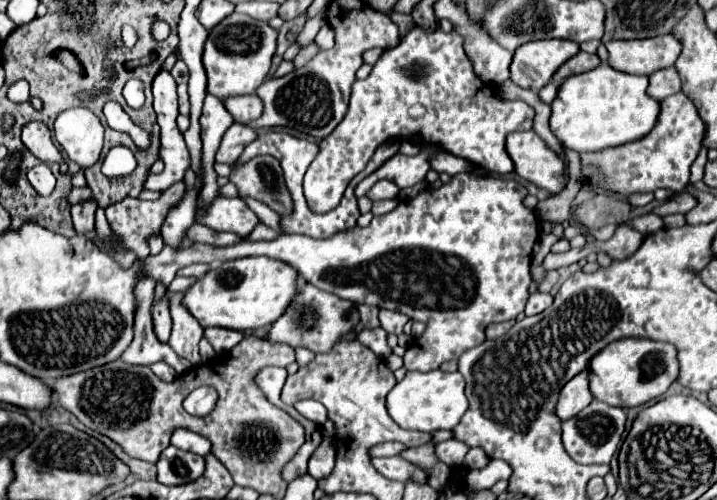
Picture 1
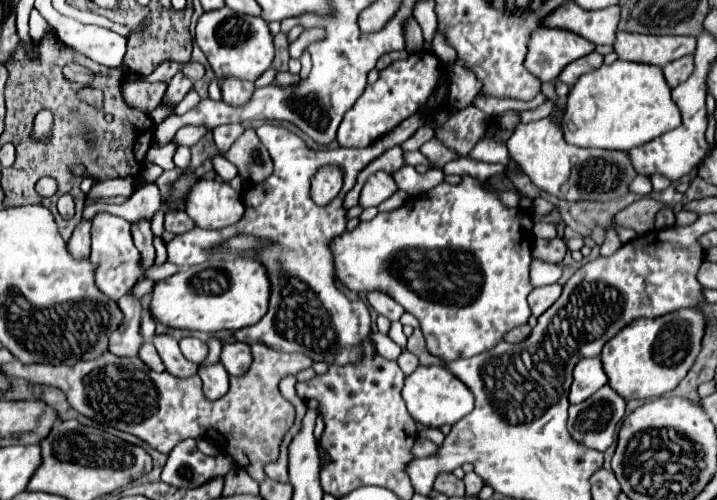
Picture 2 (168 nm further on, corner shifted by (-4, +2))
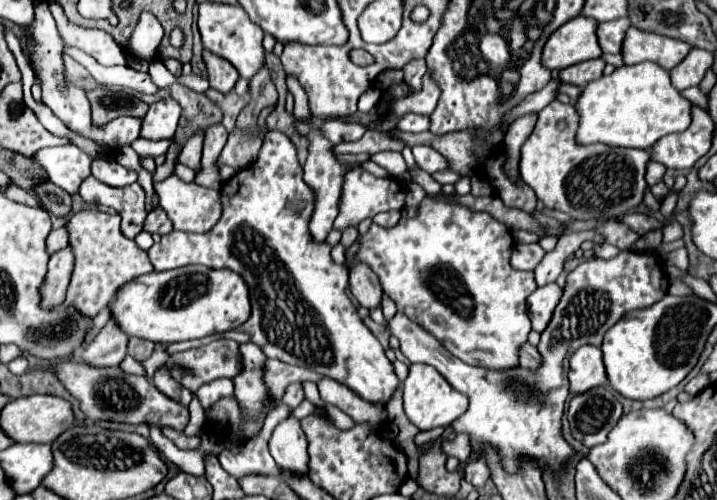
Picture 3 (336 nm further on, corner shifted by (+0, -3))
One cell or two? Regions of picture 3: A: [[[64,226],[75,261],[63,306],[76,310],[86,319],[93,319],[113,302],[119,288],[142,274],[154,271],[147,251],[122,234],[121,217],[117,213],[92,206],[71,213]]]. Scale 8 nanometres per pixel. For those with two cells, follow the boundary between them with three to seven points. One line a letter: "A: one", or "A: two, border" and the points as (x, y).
A: one

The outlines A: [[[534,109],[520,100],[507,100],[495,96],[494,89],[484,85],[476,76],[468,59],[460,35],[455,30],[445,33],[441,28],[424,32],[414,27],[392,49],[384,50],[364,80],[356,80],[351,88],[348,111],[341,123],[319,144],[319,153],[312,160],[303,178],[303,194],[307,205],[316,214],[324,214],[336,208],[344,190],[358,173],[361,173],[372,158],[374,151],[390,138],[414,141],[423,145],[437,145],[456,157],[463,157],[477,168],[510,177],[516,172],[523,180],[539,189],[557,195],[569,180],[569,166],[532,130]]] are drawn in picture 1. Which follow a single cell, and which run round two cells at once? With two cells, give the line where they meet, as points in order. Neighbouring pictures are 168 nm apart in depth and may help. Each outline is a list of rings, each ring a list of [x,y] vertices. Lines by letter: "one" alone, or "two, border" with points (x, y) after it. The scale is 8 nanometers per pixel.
A: two, border (531, 129), (515, 130), (506, 136), (505, 148), (514, 170)

